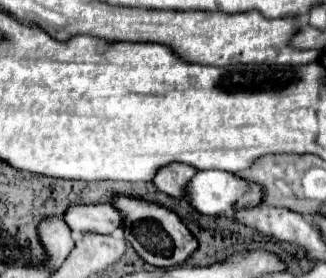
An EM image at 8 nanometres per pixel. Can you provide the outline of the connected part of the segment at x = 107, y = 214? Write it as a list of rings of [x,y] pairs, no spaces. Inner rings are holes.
[[[72,205],[64,213],[64,221],[72,231],[110,235],[122,227],[122,213],[112,205]]]

